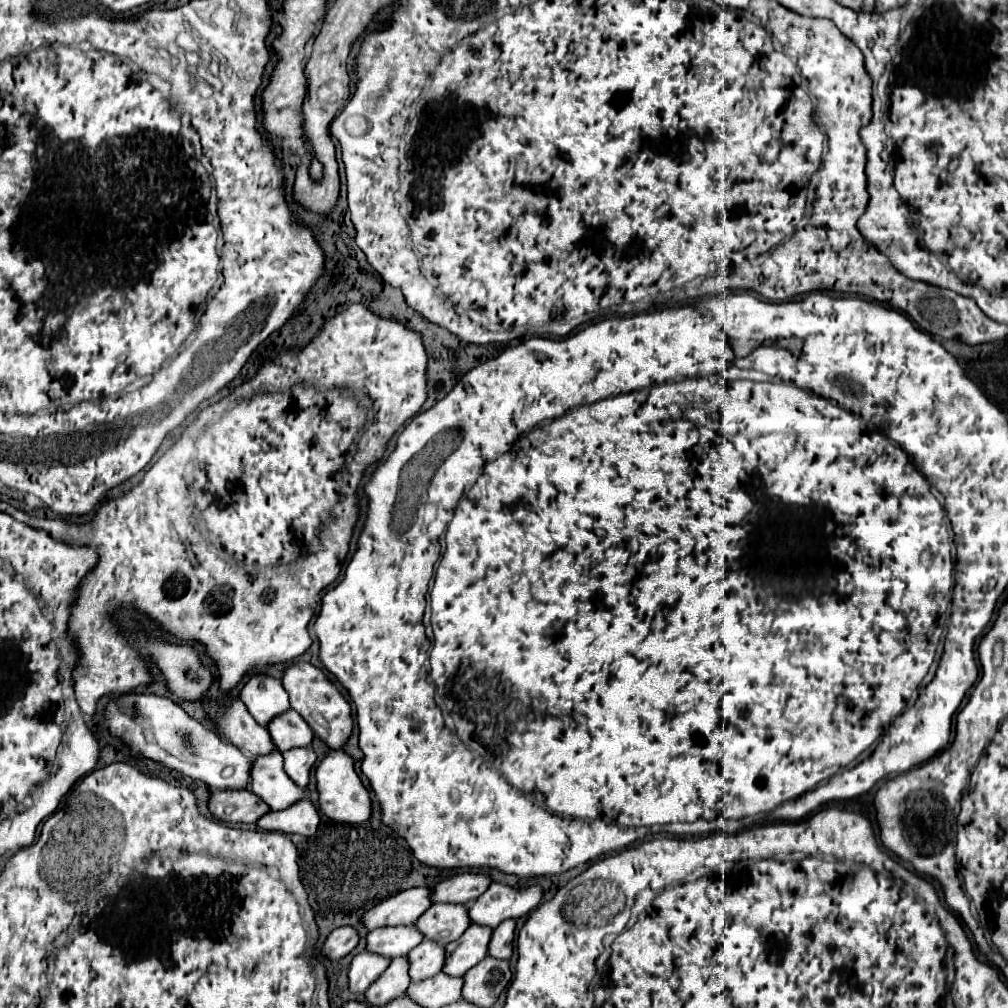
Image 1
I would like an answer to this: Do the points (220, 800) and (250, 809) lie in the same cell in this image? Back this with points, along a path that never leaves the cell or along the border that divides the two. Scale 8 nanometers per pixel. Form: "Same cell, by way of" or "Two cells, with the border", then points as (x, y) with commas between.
Same cell, by way of (246, 807)

